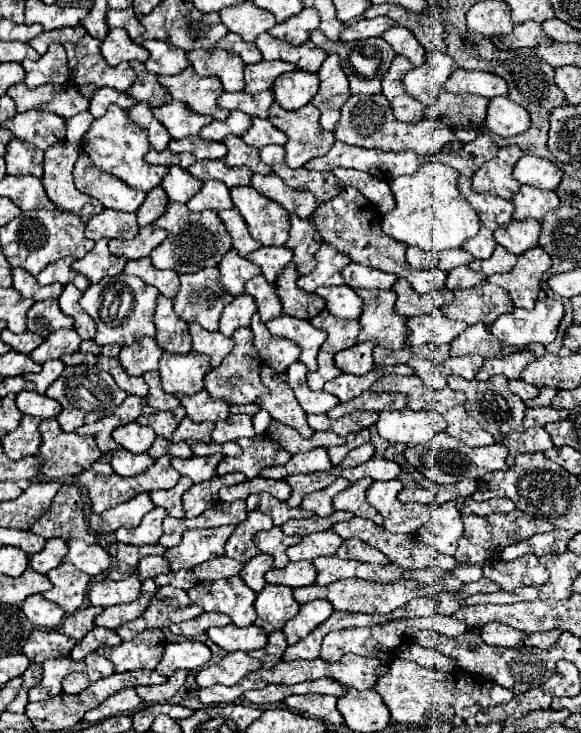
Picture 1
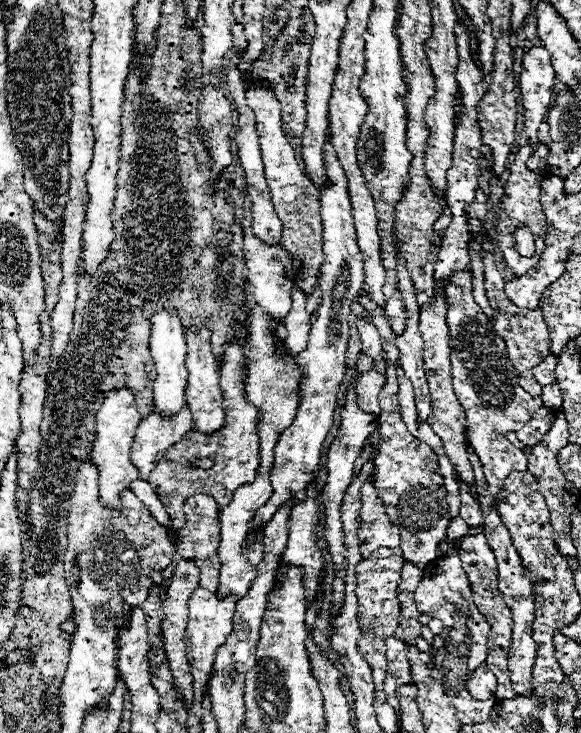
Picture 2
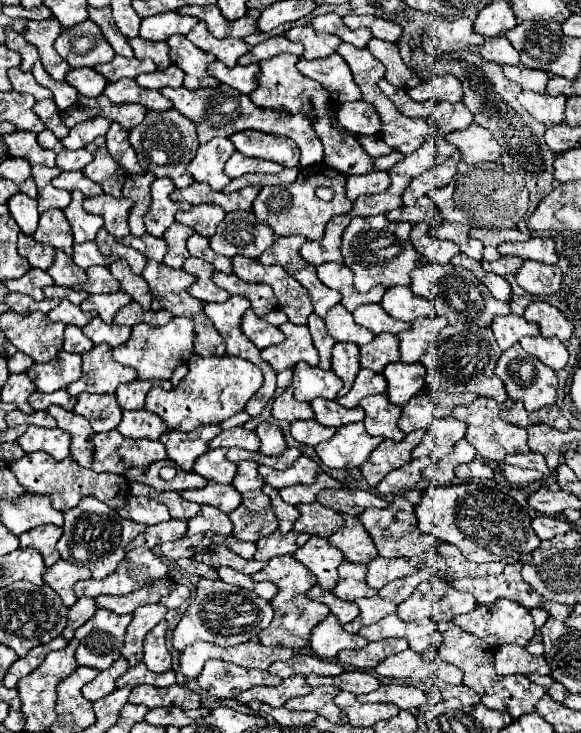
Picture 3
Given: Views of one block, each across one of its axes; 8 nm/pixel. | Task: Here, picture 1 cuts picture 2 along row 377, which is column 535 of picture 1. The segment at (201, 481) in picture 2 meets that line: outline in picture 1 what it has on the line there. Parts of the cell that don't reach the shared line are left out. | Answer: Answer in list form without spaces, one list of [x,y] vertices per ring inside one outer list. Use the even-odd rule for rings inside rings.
[[[510,220],[494,232],[494,238],[512,254],[522,254],[538,244],[538,234],[540,222],[536,220]]]

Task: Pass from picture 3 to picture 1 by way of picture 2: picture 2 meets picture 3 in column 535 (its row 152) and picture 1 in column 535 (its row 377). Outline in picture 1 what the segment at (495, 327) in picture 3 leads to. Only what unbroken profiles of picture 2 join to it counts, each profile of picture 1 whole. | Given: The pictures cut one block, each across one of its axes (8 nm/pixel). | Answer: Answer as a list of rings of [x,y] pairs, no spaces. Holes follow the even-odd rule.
[[[544,298],[536,300],[532,310],[514,308],[512,312],[500,316],[492,326],[490,332],[496,340],[526,348],[530,344],[550,344],[558,334],[558,324],[564,316],[564,306],[558,300]]]

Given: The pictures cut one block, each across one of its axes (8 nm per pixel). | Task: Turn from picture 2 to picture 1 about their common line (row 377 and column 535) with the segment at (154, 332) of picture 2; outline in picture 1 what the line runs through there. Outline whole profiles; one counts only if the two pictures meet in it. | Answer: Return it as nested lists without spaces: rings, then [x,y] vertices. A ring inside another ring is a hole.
[[[522,156],[514,166],[514,178],[520,184],[528,184],[534,188],[556,190],[562,180],[562,170],[546,158],[538,156]]]

